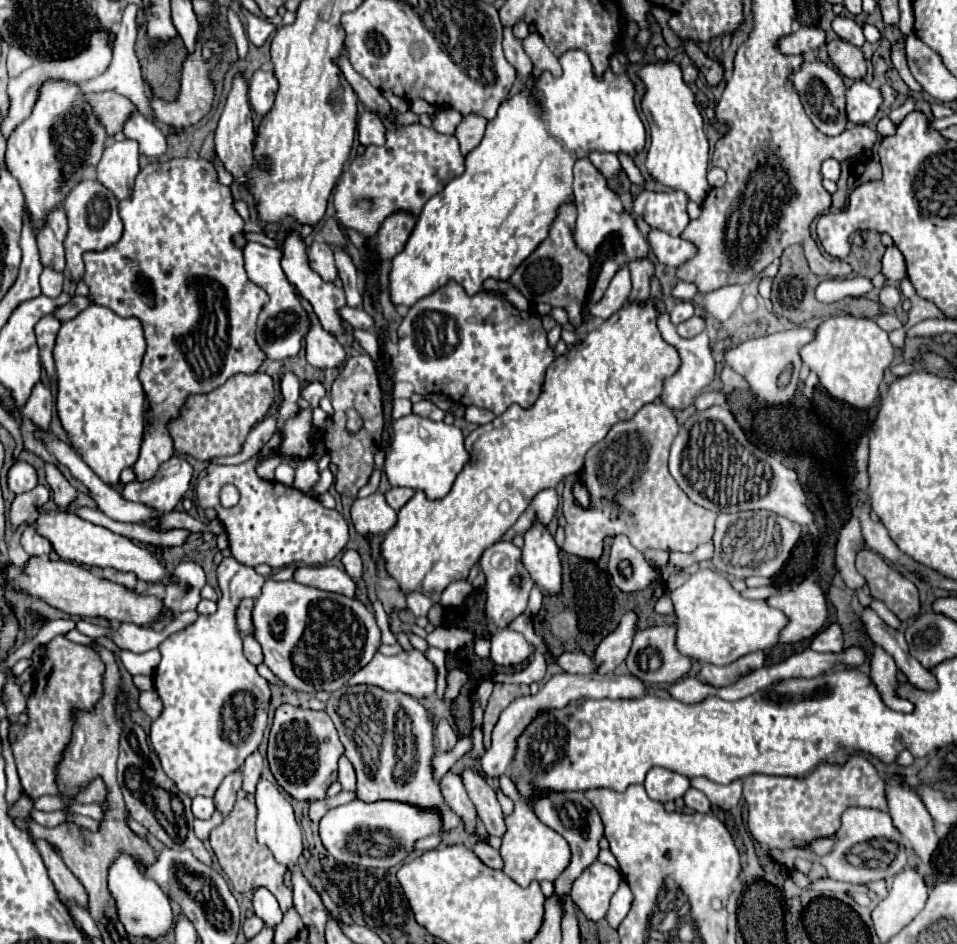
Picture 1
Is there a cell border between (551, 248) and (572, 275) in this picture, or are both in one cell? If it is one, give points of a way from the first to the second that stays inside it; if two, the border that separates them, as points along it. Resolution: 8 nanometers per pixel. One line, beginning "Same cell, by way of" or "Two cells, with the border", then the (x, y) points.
Same cell, by way of (566, 269)

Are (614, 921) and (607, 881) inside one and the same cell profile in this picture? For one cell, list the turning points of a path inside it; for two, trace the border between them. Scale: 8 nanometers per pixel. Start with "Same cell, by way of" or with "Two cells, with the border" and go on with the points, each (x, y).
Two cells, with the border (606, 919), (608, 909), (610, 908), (611, 898), (619, 889), (619, 884), (621, 883), (621, 874)

